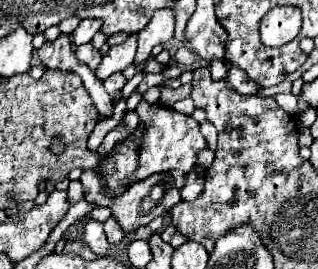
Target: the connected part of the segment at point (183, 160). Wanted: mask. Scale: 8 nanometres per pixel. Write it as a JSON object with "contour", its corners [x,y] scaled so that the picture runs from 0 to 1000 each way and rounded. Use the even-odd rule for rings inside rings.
{"contour":[[[478,390],[465,405],[453,398],[447,457],[459,457],[459,502],[453,502],[453,532],[440,546],[440,613],[415,665],[434,673],[478,643],[528,636],[528,643],[541,643],[553,695],[572,703],[585,651],[604,636],[604,621],[616,606],[623,554],[648,546],[648,524],[629,494],[629,465],[604,435],[541,413],[528,398],[503,398],[503,390]]]}

